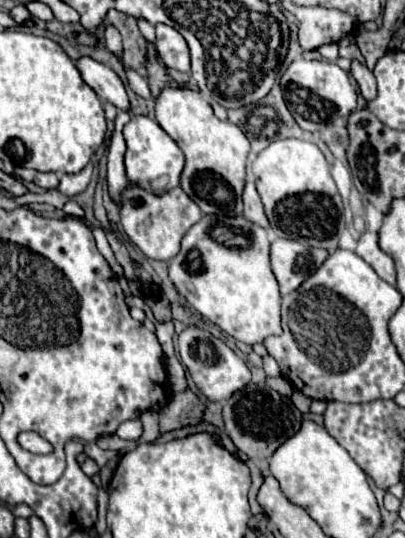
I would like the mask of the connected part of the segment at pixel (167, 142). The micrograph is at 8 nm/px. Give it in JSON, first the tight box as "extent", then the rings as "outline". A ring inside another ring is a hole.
{"extent":[123,115,185,195],"outline":[[[133,115],[131,121],[123,127],[125,137],[125,175],[131,181],[131,185],[137,185],[145,191],[151,191],[153,195],[163,195],[169,189],[179,185],[179,177],[185,165],[185,157],[181,147],[161,129],[161,125],[155,119],[149,119],[145,115]]]}

